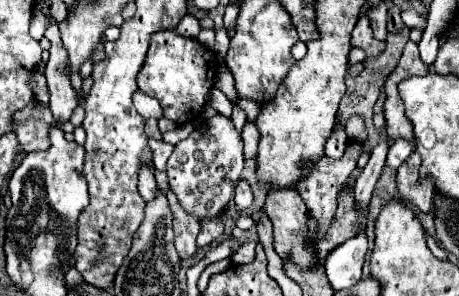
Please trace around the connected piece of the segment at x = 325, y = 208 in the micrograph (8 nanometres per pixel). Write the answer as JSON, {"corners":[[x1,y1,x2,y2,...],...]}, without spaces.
{"corners":[[347,144,345,156,339,160,323,156,315,168,311,168,311,176,299,180,299,196,305,200,309,214,319,222,319,234,325,234,333,222,333,214,337,210,337,192,351,176,357,166,357,158,361,154,361,144]]}

